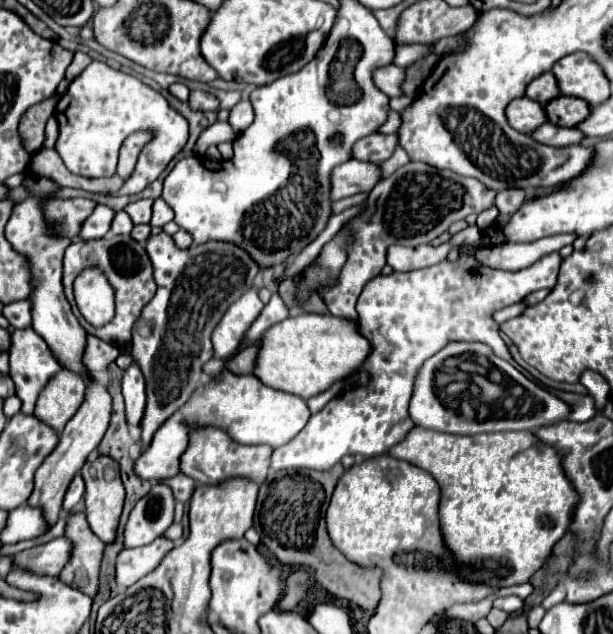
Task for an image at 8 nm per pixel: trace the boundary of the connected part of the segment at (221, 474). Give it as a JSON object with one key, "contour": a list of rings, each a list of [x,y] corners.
{"contour":[[[203,428],[203,430],[195,430],[191,434],[189,448],[181,456],[181,472],[201,484],[221,484],[231,478],[247,478],[257,484],[263,484],[263,478],[267,478],[267,474],[269,474],[271,454],[273,454],[273,448],[267,444],[239,446],[223,430]]]}

